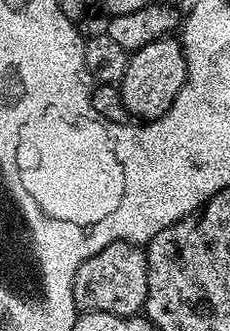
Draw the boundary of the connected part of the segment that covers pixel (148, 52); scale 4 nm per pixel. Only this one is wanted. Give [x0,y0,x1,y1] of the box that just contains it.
[118,39,186,121]

